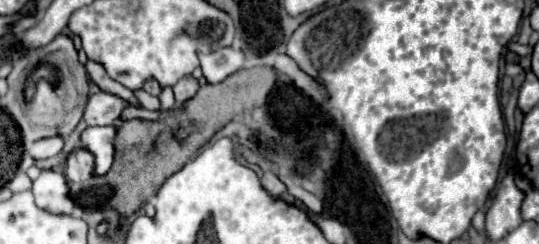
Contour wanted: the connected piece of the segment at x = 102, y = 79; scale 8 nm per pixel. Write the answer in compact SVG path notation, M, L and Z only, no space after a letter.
M90 59L86 61L86 71L90 73L92 81L102 89L102 91L108 91L112 95L118 95L126 101L130 101L130 105L138 105L136 97L132 95L132 91L128 87L124 87L122 83L116 83L114 79L110 79L110 75L104 71L104 67L100 67L100 63L92 63Z

